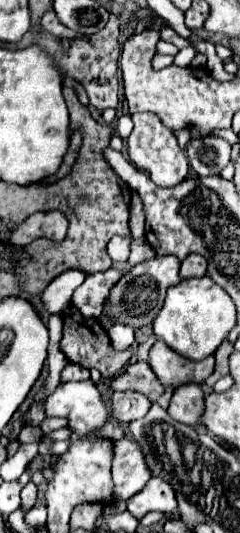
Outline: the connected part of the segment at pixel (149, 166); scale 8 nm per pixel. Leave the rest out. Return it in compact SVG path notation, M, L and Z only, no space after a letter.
M135 113L131 115L131 119L135 123L135 129L127 139L127 153L133 165L147 171L151 181L159 187L175 187L177 183L181 183L187 177L189 163L187 163L187 155L177 145L175 133L167 129L153 113Z

